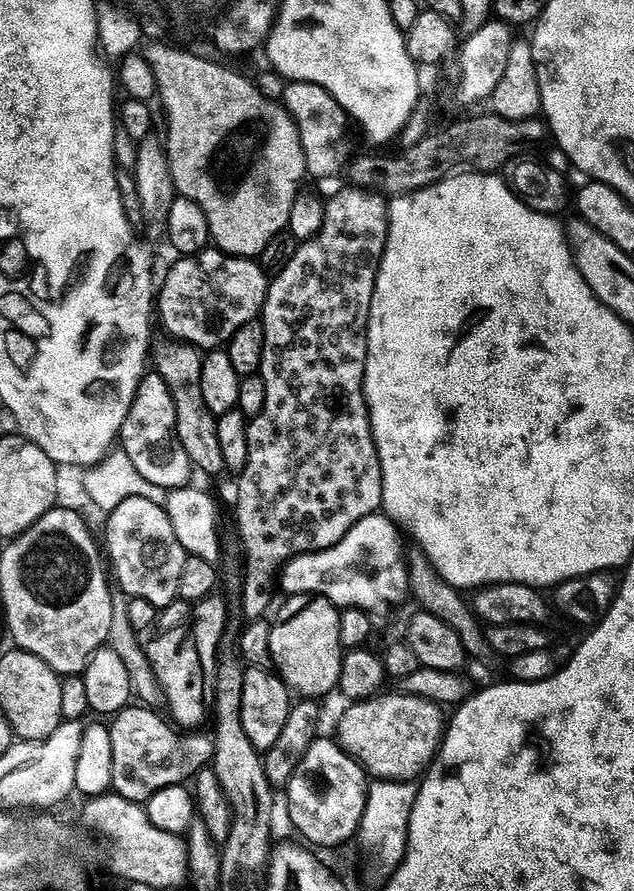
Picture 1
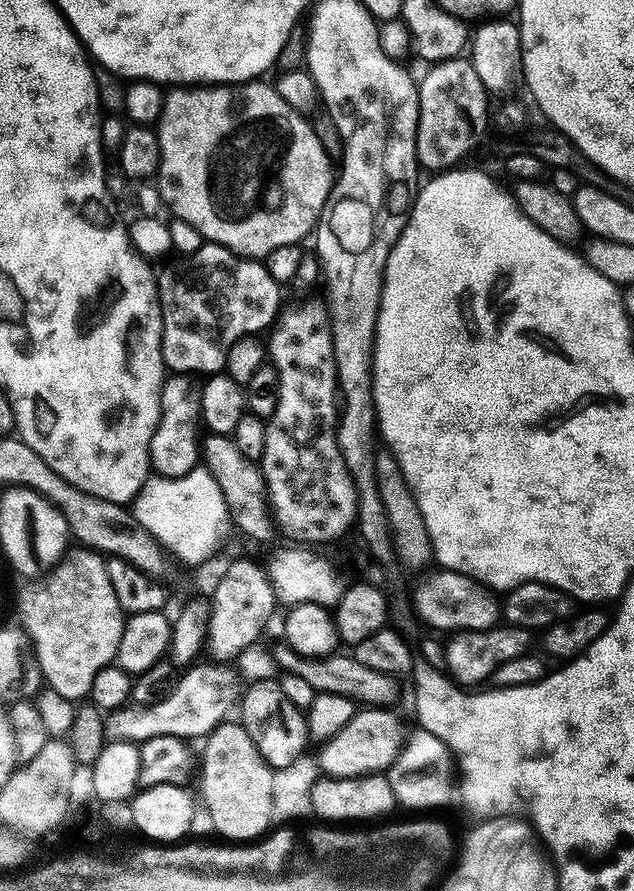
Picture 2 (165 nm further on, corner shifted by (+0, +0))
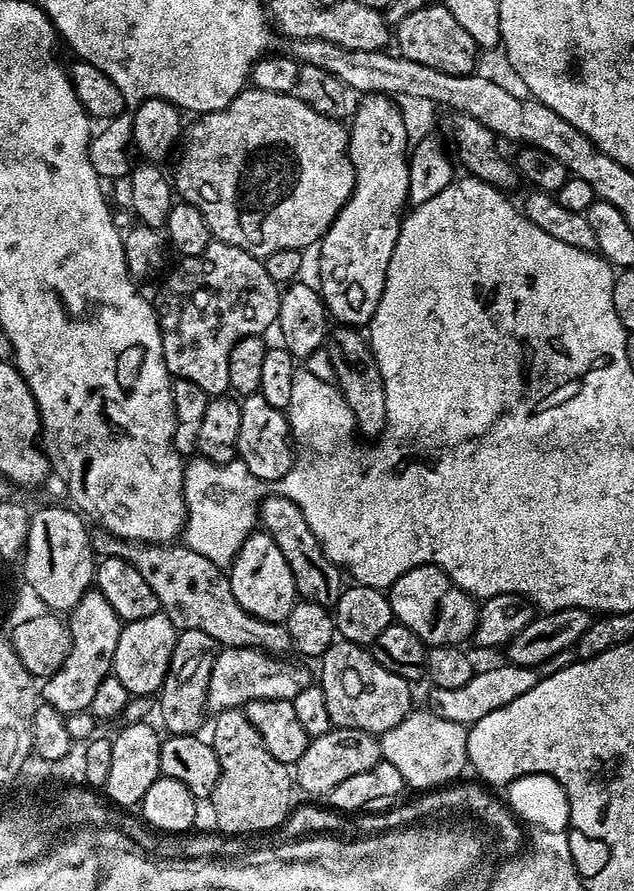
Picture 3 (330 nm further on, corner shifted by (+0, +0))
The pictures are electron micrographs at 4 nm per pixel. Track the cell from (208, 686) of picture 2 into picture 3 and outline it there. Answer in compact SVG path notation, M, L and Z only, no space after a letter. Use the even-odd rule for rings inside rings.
M223 647L217 653L214 670L211 671L207 687L207 709L215 714L226 709L241 708L250 701L292 700L299 690L305 689L312 682L312 676L306 669L286 661L253 648Z

